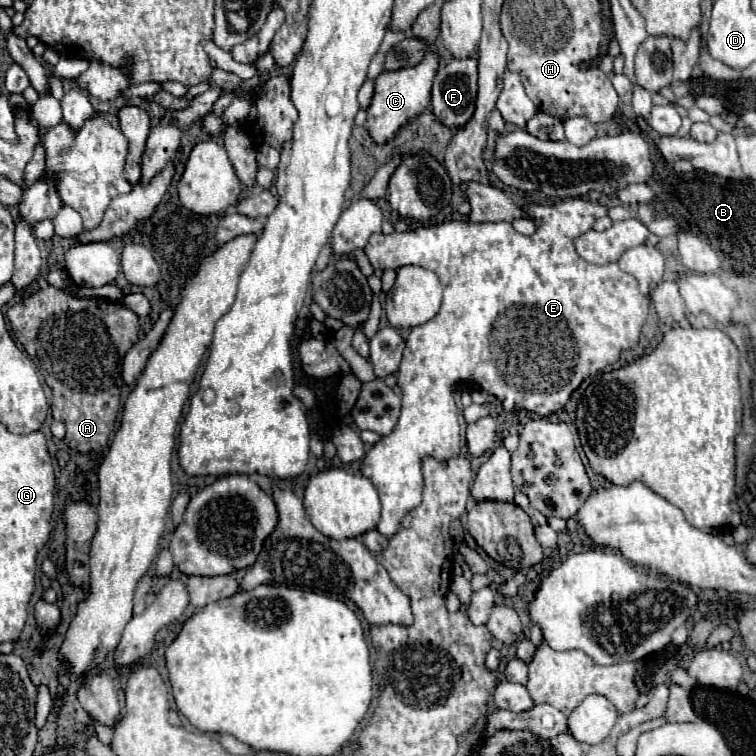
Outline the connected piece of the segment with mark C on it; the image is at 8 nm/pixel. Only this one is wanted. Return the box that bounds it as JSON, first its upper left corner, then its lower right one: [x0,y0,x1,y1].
[366,51,438,143]

